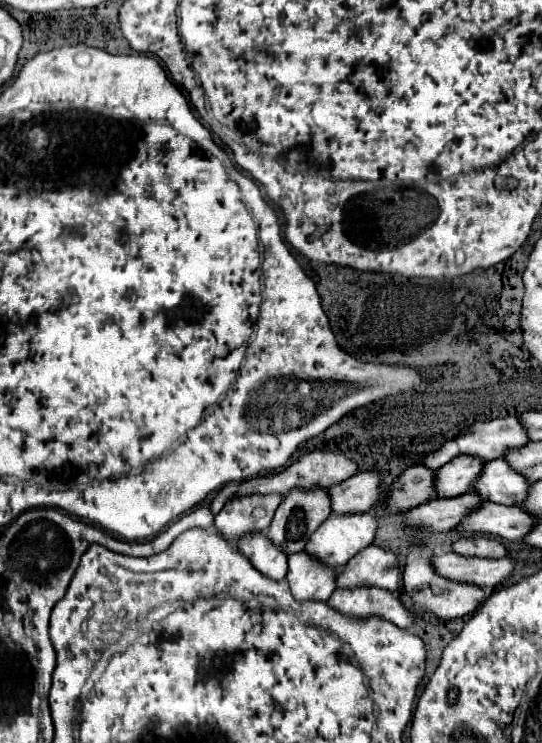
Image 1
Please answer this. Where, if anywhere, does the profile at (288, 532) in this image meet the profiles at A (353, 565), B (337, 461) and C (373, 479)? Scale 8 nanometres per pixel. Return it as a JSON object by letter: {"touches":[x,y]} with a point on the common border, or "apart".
{"A":"apart","B":{"touches":[306,487]},"C":{"touches":[330,500]}}

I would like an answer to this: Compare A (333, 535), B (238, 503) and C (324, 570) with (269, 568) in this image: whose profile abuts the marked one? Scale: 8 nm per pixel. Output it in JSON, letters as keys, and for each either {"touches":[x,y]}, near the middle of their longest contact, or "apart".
{"A":"apart","B":{"touches":[249,532]},"C":{"touches":[286,565]}}

